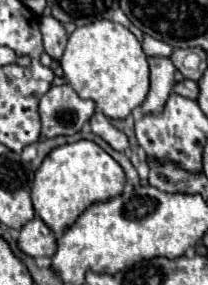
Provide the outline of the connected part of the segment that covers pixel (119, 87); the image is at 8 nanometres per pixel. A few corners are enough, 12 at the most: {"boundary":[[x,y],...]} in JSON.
{"boundary":[[124,25],[78,27],[60,65],[110,119],[148,93],[146,53]]}

